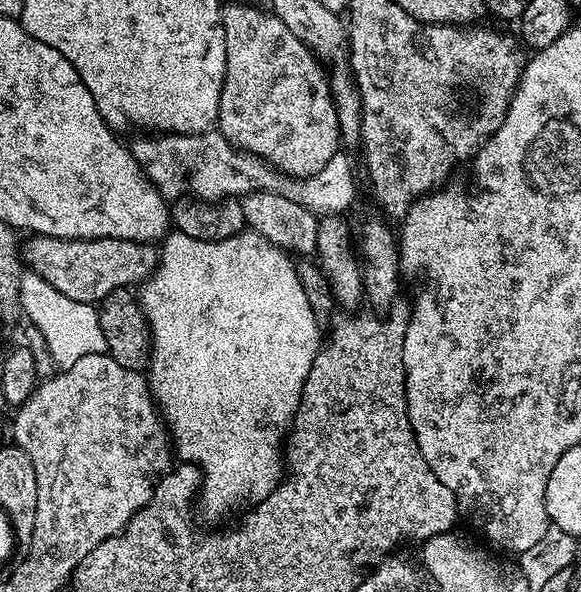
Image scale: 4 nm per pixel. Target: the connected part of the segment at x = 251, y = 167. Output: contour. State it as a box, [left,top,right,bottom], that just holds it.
[129,130,357,216]

